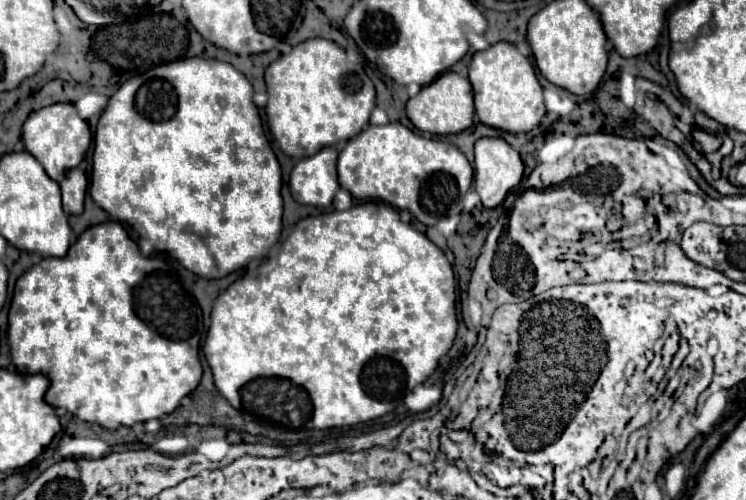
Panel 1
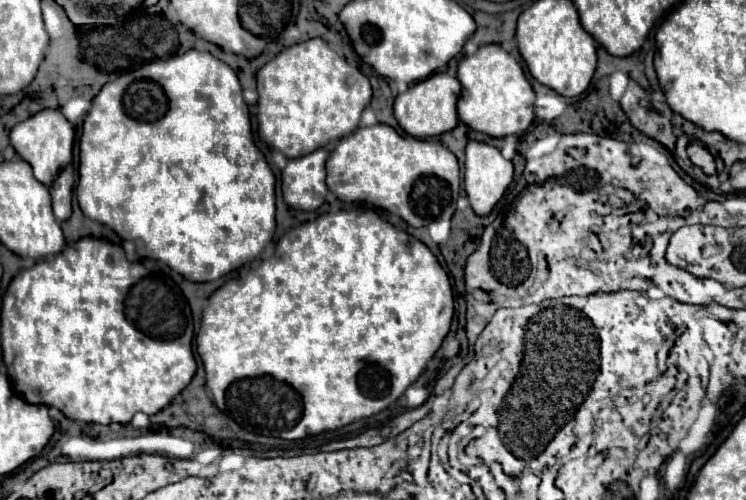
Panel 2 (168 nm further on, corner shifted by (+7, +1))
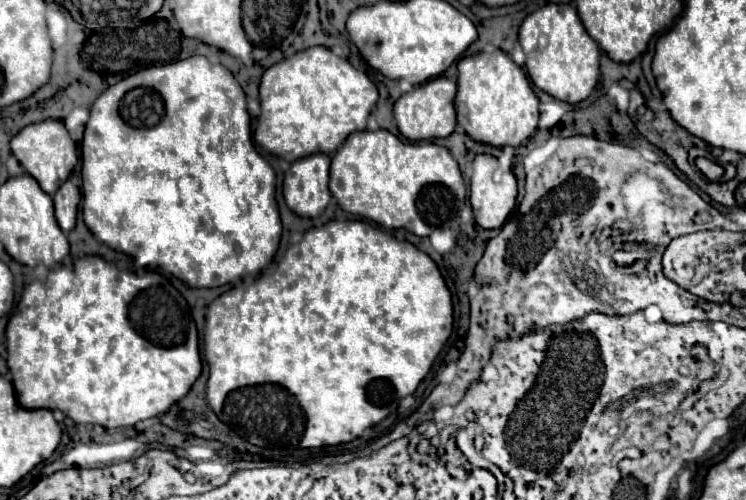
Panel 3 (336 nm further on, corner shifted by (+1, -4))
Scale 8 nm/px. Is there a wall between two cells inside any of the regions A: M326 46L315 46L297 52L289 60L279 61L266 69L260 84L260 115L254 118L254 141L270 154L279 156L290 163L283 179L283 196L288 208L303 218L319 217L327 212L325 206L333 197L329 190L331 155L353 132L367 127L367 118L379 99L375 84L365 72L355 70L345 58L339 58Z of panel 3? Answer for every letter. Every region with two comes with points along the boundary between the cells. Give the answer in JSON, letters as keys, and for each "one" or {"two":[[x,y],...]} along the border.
{"A":{"two":[[330,156],[327,153],[315,153],[294,159],[290,163]]}}

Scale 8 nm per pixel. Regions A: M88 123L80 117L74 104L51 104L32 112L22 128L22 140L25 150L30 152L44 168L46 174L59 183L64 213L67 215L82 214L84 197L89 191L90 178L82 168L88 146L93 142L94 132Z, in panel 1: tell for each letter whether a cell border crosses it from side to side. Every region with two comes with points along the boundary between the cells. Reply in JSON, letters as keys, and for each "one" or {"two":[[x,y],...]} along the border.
{"A":{"two":[[81,166],[72,167],[65,174],[64,178],[58,182]]}}

